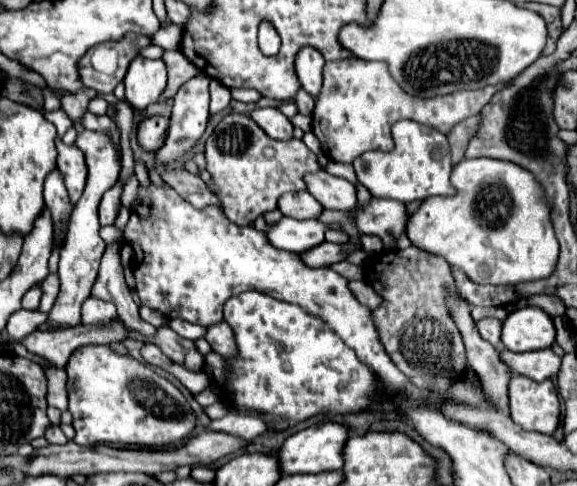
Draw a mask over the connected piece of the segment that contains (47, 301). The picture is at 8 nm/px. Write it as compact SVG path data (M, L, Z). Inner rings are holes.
M56 272L48 274L48 278L42 282L42 292L44 292L44 294L42 294L42 302L40 302L40 306L38 306L40 312L48 312L48 310L52 308L56 296L58 296L59 289L60 281L58 274L56 274Z

